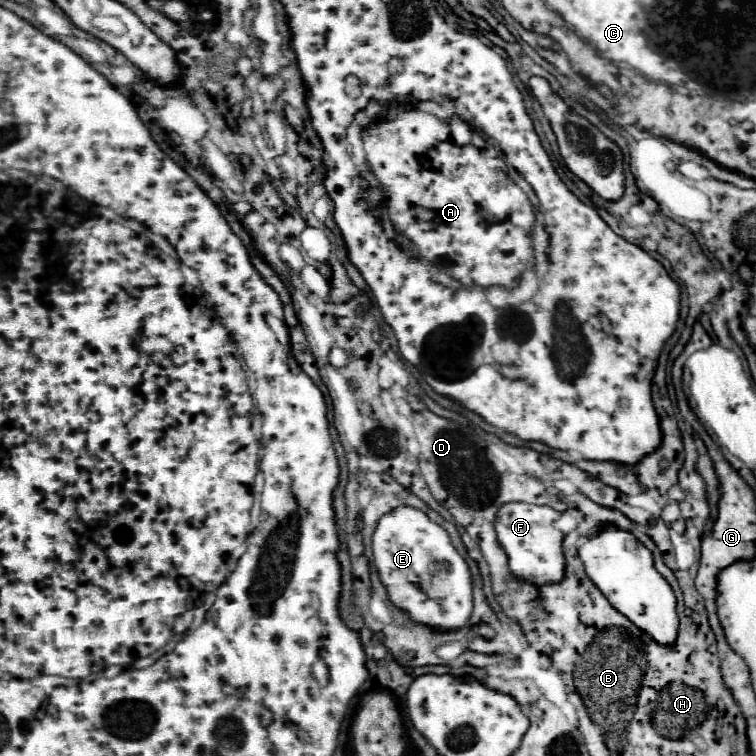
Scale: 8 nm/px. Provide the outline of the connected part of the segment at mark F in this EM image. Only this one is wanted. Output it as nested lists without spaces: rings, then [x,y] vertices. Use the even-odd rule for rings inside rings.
[[[507,503],[497,513],[497,537],[509,557],[509,569],[517,579],[525,579],[533,585],[557,583],[565,575],[563,559],[563,533],[553,527],[559,513],[547,505],[533,503]]]

